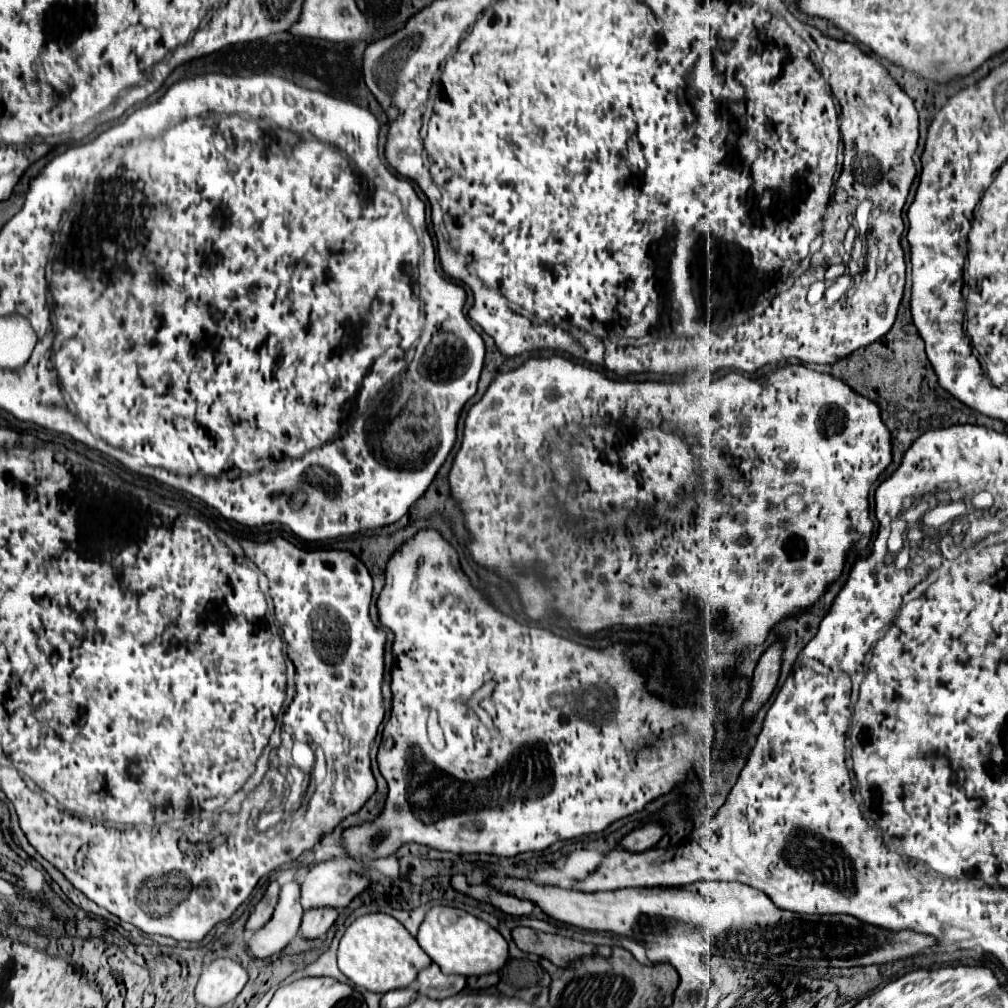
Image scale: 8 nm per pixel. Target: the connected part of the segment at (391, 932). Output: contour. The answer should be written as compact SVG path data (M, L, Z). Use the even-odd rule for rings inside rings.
M363 914L343 934L337 948L339 970L359 988L385 994L393 988L409 986L417 978L419 970L429 966L431 958L421 950L417 940L405 930L405 926L389 914Z

